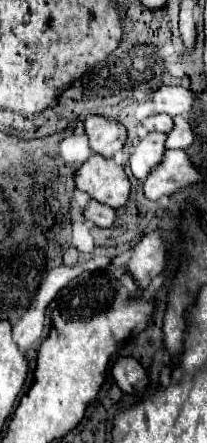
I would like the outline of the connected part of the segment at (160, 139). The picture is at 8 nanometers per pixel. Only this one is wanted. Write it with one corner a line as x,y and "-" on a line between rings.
150,133
136,145
134,153
130,155
130,169
138,181
144,181
144,177
148,177
148,173
160,165
166,151
164,137
164,133

